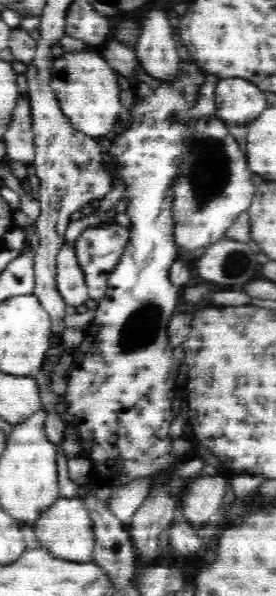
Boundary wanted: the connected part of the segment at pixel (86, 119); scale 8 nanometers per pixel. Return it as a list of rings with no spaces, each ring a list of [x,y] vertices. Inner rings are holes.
[[[63,52],[52,59],[52,90],[56,92],[60,109],[74,128],[93,138],[111,137],[120,128],[121,89],[117,80],[114,69],[96,53]]]

